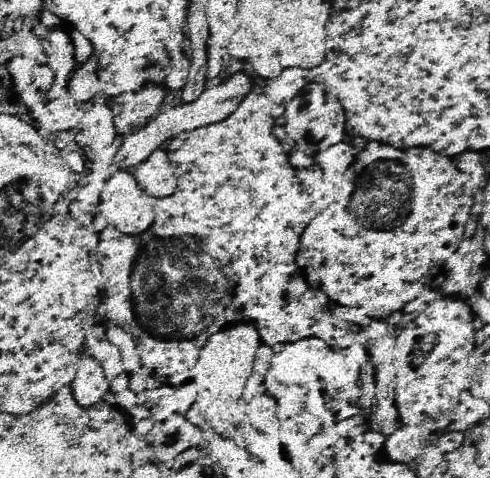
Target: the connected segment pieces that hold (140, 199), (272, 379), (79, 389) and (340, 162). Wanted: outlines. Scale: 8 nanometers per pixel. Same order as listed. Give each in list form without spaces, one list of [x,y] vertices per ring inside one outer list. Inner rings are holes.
[[[119,169],[101,191],[99,215],[121,233],[141,233],[155,219],[153,197],[137,185],[129,171]]]
[[[307,337],[307,339],[299,339],[295,343],[283,345],[283,349],[277,355],[273,355],[271,367],[265,375],[265,389],[277,401],[277,419],[281,421],[281,427],[287,433],[297,435],[297,439],[301,439],[301,441],[307,441],[313,435],[317,435],[323,429],[323,425],[317,417],[311,417],[305,409],[309,385],[319,387],[319,383],[325,383],[331,387],[333,381],[337,381],[339,375],[343,375],[343,373],[345,373],[343,357],[337,351],[333,351],[331,347],[327,347],[317,337]]]
[[[83,357],[77,365],[77,375],[71,383],[71,389],[81,407],[91,407],[107,395],[109,379],[105,377],[103,367],[95,359]]]
[[[337,143],[327,147],[325,151],[319,151],[315,155],[315,163],[323,169],[323,171],[343,171],[347,169],[355,159],[355,149],[349,143]]]

